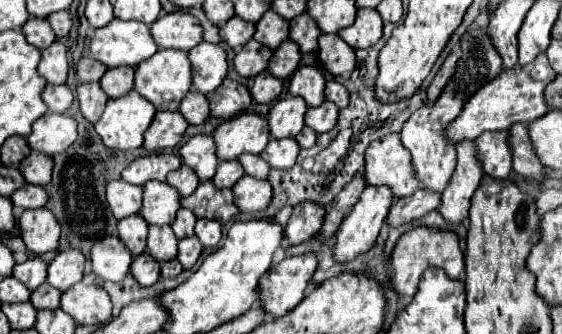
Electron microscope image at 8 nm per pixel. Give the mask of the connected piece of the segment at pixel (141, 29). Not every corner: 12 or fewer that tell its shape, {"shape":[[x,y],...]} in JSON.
{"shape":[[114,18],[94,30],[90,54],[108,68],[158,50],[150,26]]}

